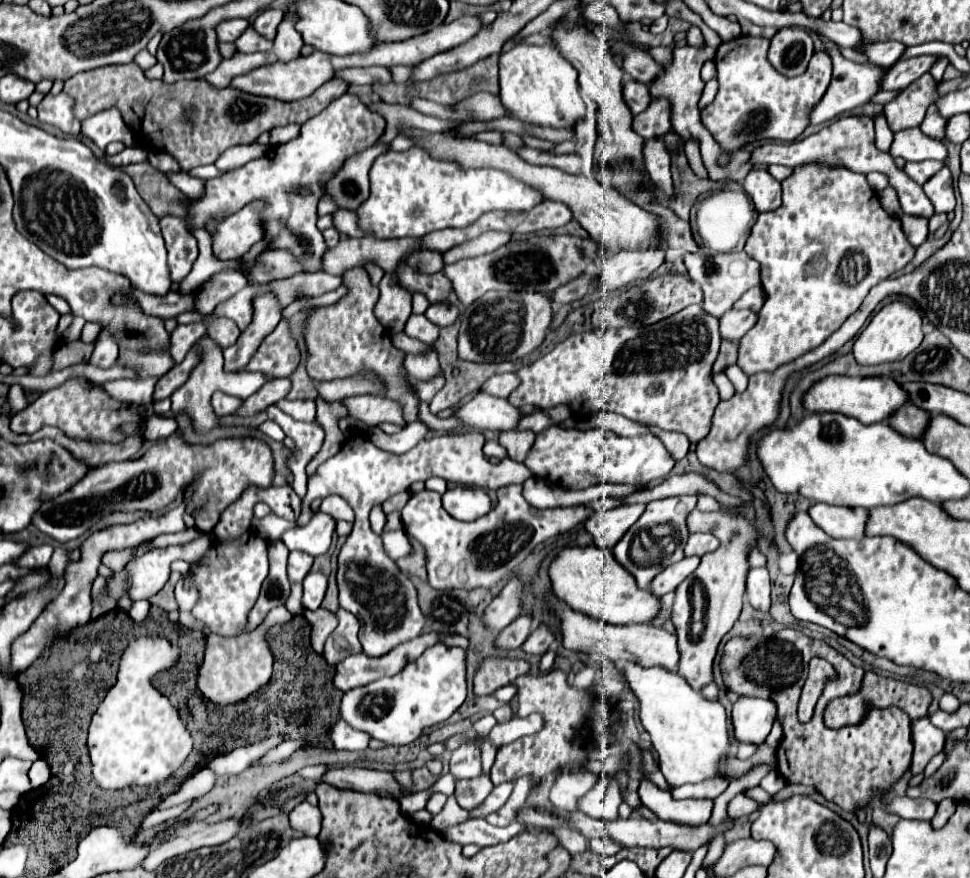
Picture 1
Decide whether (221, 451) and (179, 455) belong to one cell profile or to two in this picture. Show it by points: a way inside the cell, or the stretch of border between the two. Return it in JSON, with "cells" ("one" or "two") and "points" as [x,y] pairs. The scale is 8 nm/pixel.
{"cells":"one","points":[[199,464]]}

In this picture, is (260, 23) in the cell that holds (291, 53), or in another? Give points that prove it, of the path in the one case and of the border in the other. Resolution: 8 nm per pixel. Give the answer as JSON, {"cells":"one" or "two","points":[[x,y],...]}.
{"cells":"two","points":[[273,42],[274,38],[276,37],[276,32],[279,23],[281,23],[281,21],[283,20],[285,13]]}

